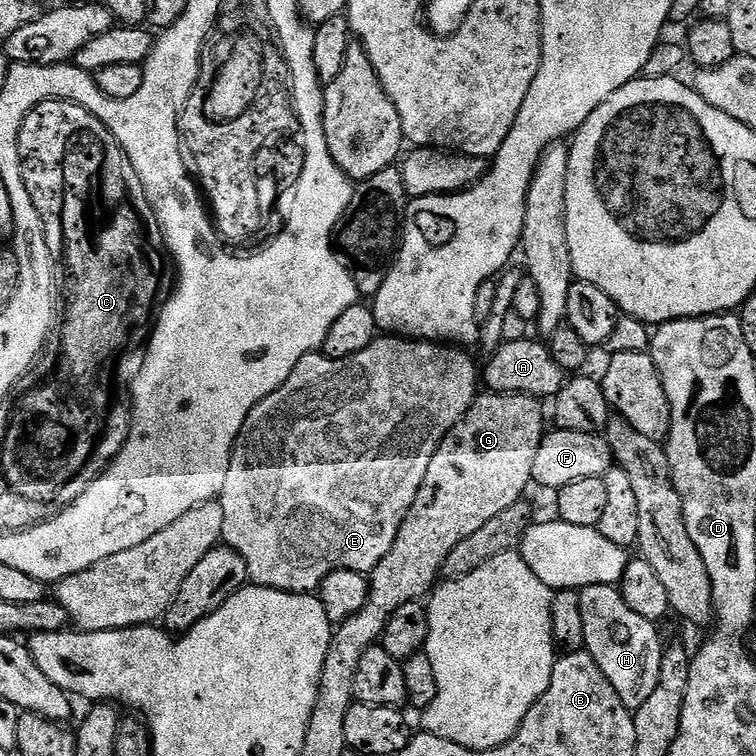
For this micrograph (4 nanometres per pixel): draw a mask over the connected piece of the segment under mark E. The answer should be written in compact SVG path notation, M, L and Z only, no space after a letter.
M395 334L377 335L376 341L366 346L366 350L358 350L358 354L341 360L332 360L325 356L323 351L317 350L306 354L302 362L294 366L290 378L281 388L274 390L274 394L262 398L262 402L254 406L244 423L236 451L232 453L230 474L227 475L226 486L218 498L224 510L223 543L238 550L246 558L248 578L253 585L283 592L312 594L330 574L338 570L371 574L378 562L382 562L382 558L390 554L394 542L400 536L400 528L415 506L418 494L426 482L426 474L430 470L430 462L434 462L434 454L476 403L476 387L481 387L482 376L478 371L478 364L476 368L475 362L464 352L467 351L460 346L449 346L430 340L414 340Z

